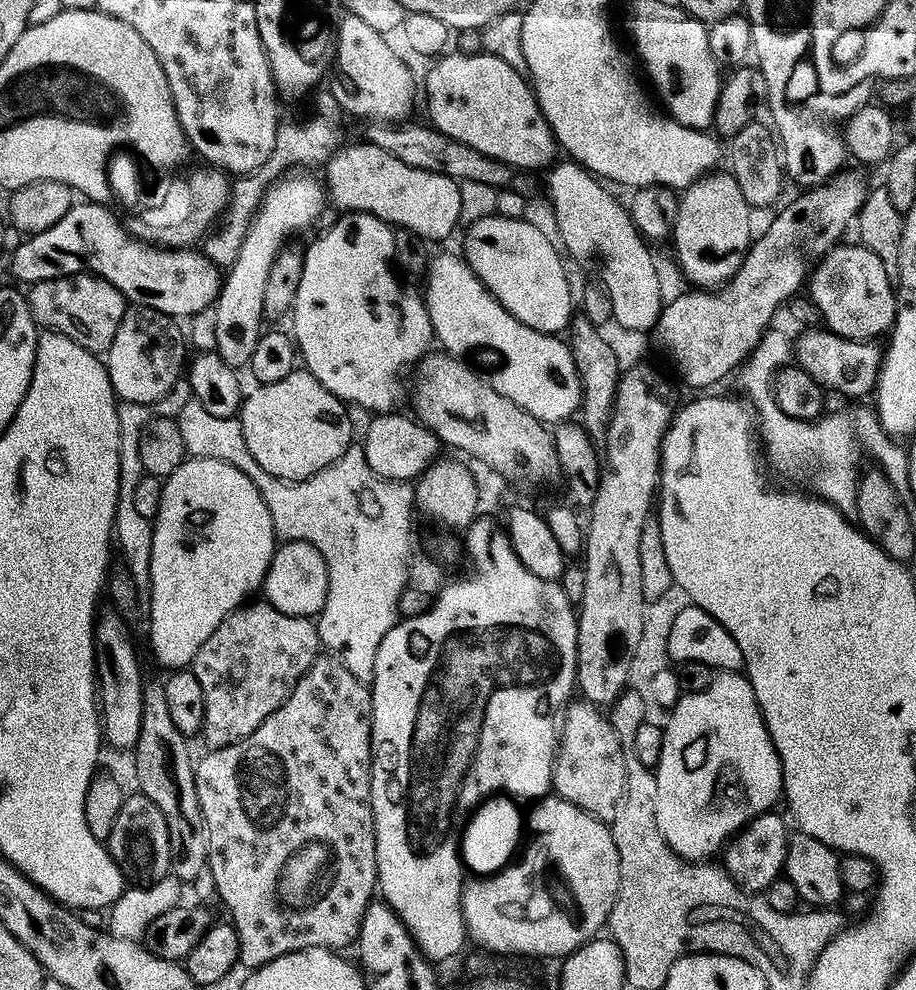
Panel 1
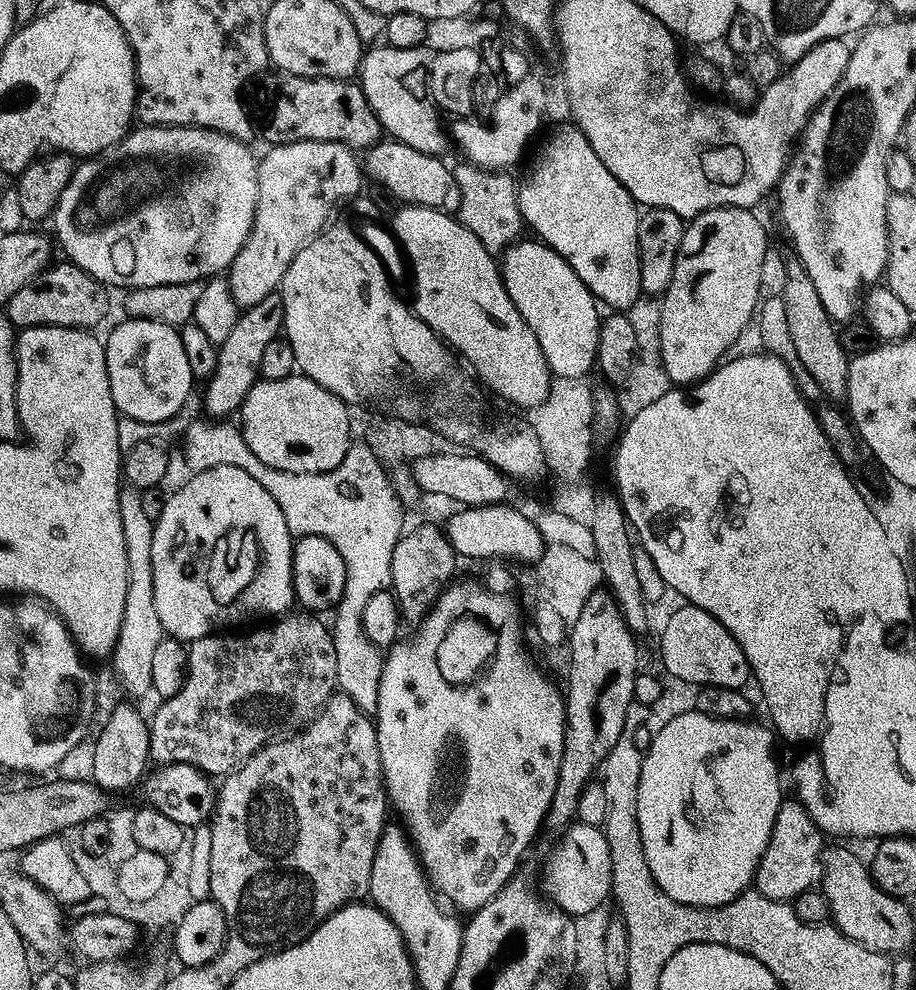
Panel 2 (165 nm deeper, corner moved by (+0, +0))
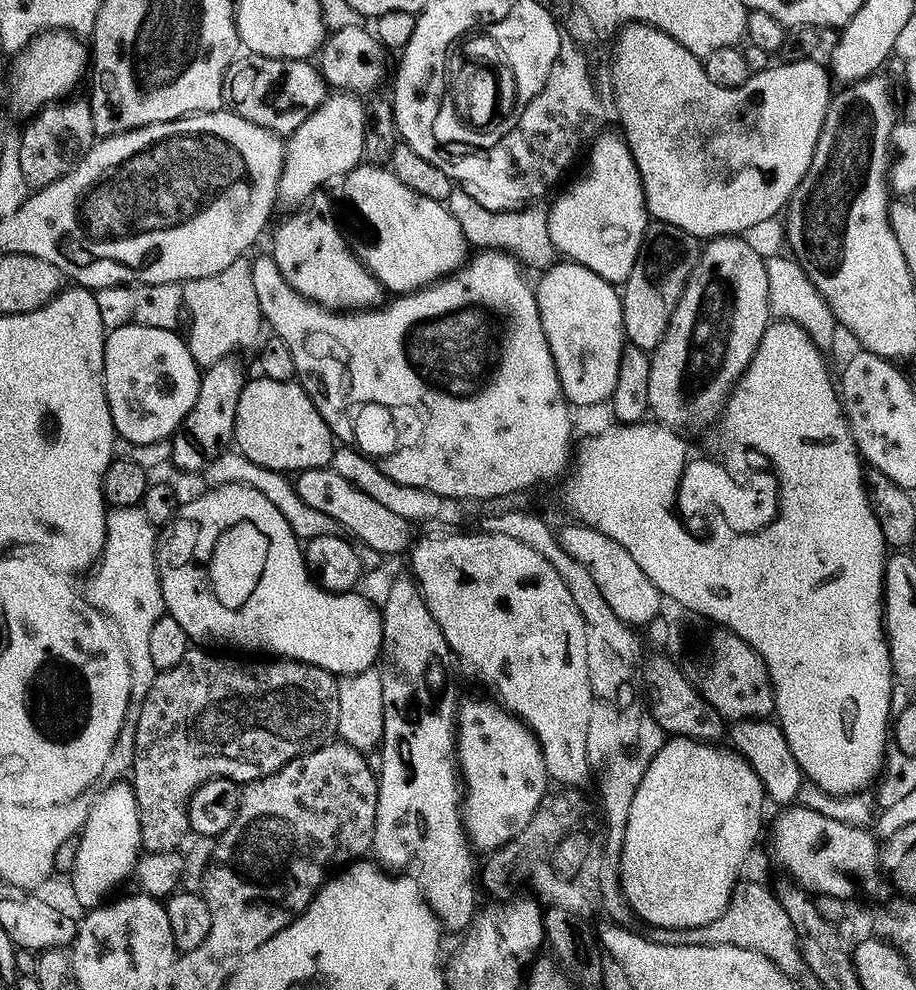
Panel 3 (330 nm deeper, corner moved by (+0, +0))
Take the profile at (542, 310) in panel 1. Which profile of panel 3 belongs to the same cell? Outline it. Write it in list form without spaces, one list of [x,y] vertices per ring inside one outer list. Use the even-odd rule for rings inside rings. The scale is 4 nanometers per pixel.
[[[556,262],[552,267],[543,269],[540,281],[535,281],[534,291],[538,304],[538,314],[542,318],[542,330],[558,370],[558,378],[565,396],[576,406],[603,404],[612,395],[618,382],[618,362],[626,346],[624,335],[624,315],[620,305],[621,293],[594,270],[581,264]]]

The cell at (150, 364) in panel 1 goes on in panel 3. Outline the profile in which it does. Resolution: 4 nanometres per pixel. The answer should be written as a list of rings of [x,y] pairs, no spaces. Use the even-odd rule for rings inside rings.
[[[118,326],[111,329],[104,337],[104,389],[106,390],[106,402],[110,406],[112,424],[116,428],[116,435],[121,441],[129,440],[132,444],[156,444],[159,440],[167,441],[184,423],[186,414],[194,406],[194,398],[198,398],[198,386],[200,385],[200,365],[194,362],[194,358],[188,349],[187,339],[183,335],[179,336],[179,331],[170,328],[159,328],[158,326]]]

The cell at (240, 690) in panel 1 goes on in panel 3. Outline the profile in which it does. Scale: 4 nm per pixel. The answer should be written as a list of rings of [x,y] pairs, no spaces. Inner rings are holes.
[[[200,646],[189,647],[186,658],[182,658],[182,662],[178,662],[178,666],[157,671],[150,690],[139,701],[140,713],[135,713],[134,716],[136,721],[134,762],[130,773],[130,783],[134,790],[135,799],[138,799],[139,796],[185,796],[190,800],[200,784],[214,779],[228,779],[243,786],[249,784],[252,780],[248,776],[248,772],[252,772],[252,764],[248,764],[248,756],[252,756],[252,752],[256,752],[256,756],[260,756],[260,768],[268,768],[268,764],[272,764],[273,770],[277,772],[282,766],[286,766],[286,762],[297,760],[299,756],[305,756],[314,750],[318,750],[323,744],[329,743],[336,736],[336,727],[338,726],[338,680],[331,672],[322,670],[313,664],[303,664],[297,660],[237,658],[232,654],[215,656],[214,653],[208,651],[212,650],[205,650]],[[256,736],[264,736],[264,740],[260,740],[260,748],[256,748]]]

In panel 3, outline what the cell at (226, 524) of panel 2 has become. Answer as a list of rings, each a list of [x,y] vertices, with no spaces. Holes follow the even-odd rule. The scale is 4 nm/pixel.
[[[227,484],[217,488],[208,488],[201,496],[196,496],[193,500],[185,499],[177,508],[171,522],[159,529],[156,537],[156,565],[167,615],[173,616],[178,626],[186,630],[189,641],[197,645],[208,646],[211,645],[208,644],[211,640],[220,640],[221,646],[224,647],[221,649],[224,650],[235,650],[240,654],[271,654],[276,658],[297,660],[303,664],[318,666],[322,670],[331,672],[337,678],[358,674],[362,670],[373,667],[381,659],[380,647],[383,638],[381,609],[376,604],[372,605],[366,597],[359,596],[359,591],[327,592],[326,589],[320,587],[308,572],[308,566],[304,562],[304,549],[301,541],[294,534],[294,530],[290,530],[290,522],[282,518],[282,514],[270,502],[270,498],[266,498],[266,494],[258,494],[258,490],[250,486]]]

